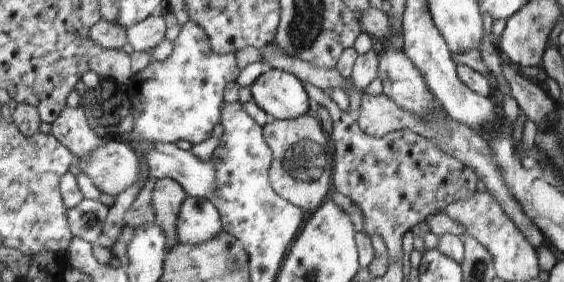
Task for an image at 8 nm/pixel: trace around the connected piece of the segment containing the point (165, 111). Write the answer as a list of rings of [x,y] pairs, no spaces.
[[[188,20],[181,25],[178,37],[173,41],[172,53],[162,61],[150,61],[150,63],[138,72],[134,79],[139,87],[139,95],[131,98],[132,101],[132,117],[134,117],[133,129],[127,134],[132,149],[136,151],[141,165],[141,179],[132,186],[125,189],[115,197],[114,205],[109,207],[106,221],[103,225],[102,233],[97,239],[97,244],[106,249],[114,247],[120,241],[122,228],[125,226],[123,222],[124,212],[132,205],[136,196],[140,193],[141,187],[147,178],[147,163],[143,157],[142,146],[153,144],[156,142],[164,142],[175,144],[176,141],[189,141],[193,146],[202,143],[205,139],[211,137],[214,126],[219,123],[221,116],[221,105],[225,101],[223,98],[223,89],[228,82],[236,82],[239,74],[239,67],[234,54],[215,54],[207,40],[206,32],[196,25],[193,21]]]

